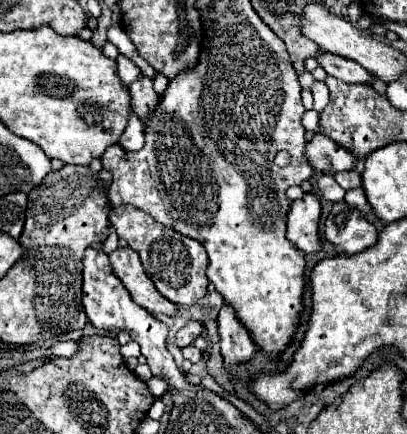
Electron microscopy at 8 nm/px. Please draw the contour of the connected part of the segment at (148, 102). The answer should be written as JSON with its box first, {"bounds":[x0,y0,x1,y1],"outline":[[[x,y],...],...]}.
{"bounds":[131,77,159,125],"outline":[[[141,77],[137,83],[131,85],[131,97],[133,97],[133,113],[141,119],[143,125],[147,125],[151,113],[159,103],[153,91],[153,81],[147,77]]]}

